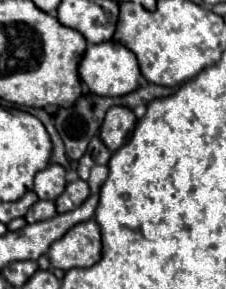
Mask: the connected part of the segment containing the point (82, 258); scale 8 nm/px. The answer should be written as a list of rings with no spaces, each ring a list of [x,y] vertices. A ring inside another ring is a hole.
[[[85,220],[75,224],[63,238],[55,240],[47,252],[53,268],[89,268],[101,258],[101,234],[97,222]]]

